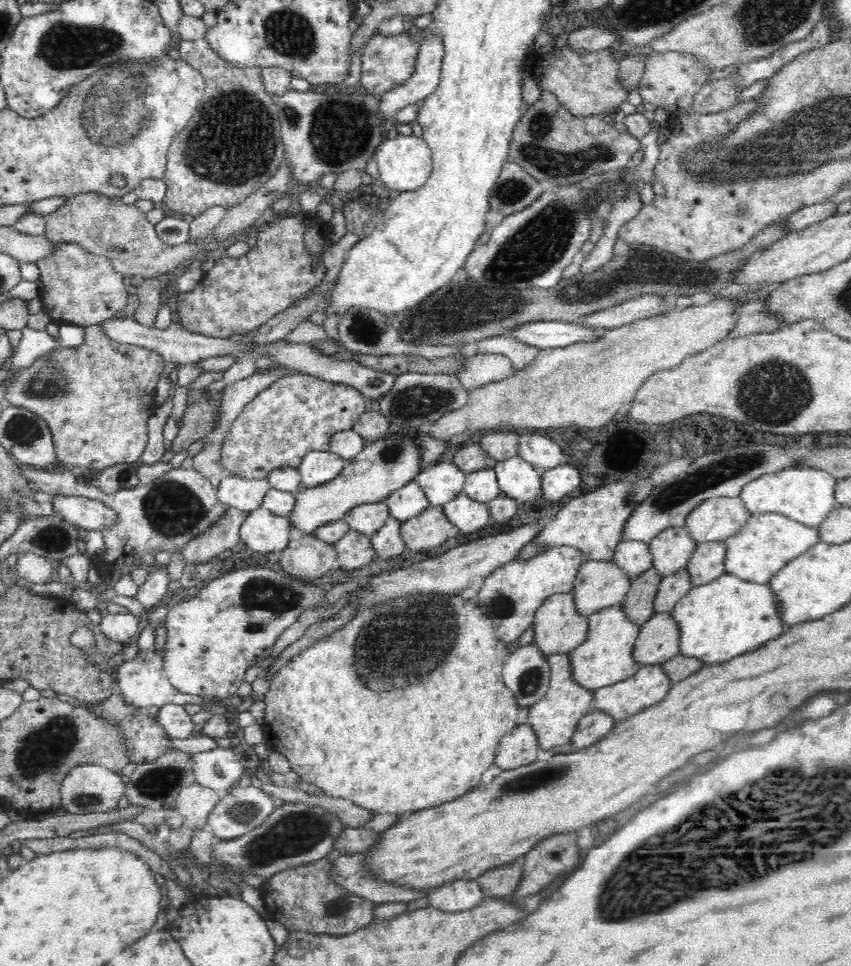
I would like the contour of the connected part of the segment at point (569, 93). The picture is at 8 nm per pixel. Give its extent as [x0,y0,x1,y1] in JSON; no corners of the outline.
[534,49,630,116]

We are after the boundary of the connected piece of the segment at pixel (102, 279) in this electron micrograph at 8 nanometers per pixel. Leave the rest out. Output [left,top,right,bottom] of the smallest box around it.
[36,243,129,328]

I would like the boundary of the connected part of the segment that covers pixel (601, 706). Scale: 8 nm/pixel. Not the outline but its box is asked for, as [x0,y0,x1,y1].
[592,665,672,722]

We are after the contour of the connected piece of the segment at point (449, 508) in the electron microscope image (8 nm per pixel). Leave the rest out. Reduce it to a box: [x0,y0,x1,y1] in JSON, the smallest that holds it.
[443,493,492,532]

